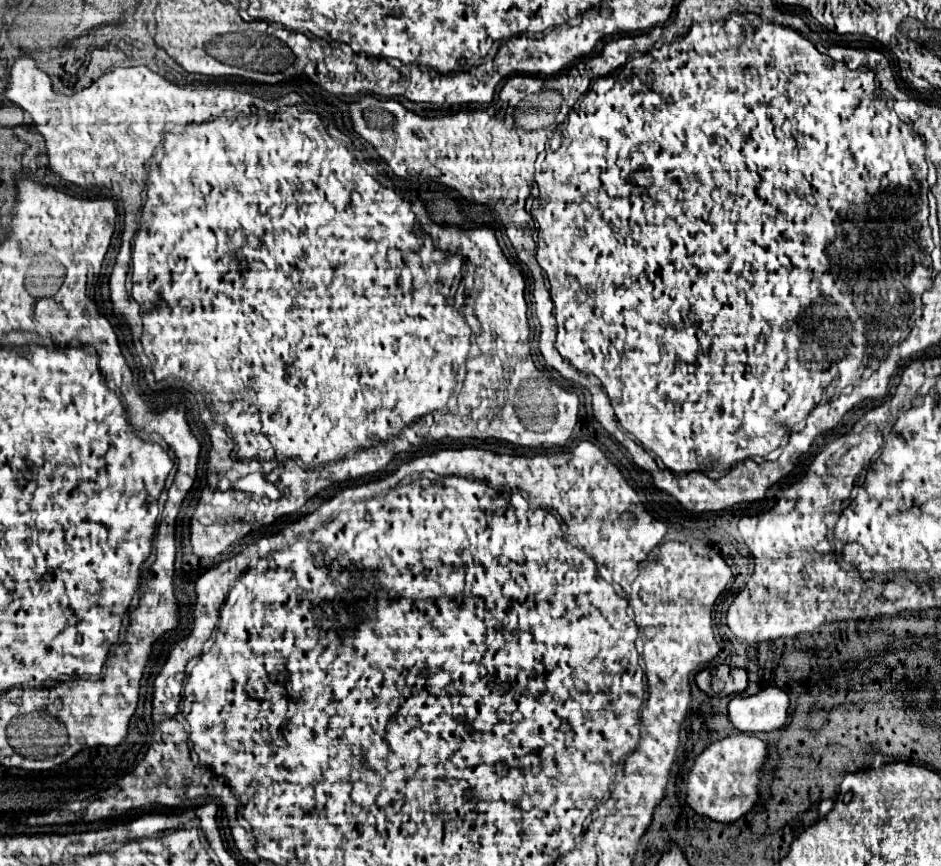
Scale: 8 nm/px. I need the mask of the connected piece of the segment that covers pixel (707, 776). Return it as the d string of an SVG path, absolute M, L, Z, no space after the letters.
M735 734L723 740L711 742L697 758L687 776L687 806L699 816L711 818L715 822L735 822L743 818L757 802L759 770L765 762L767 748L755 736Z

